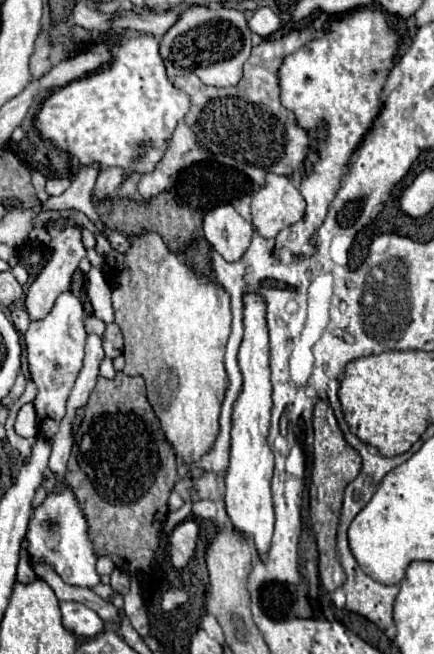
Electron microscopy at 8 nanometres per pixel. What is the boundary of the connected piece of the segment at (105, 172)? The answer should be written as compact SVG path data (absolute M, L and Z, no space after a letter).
M102 167L102 169L100 169L100 175L98 175L98 179L96 179L96 185L94 185L96 199L98 199L98 201L110 199L110 197L116 193L118 185L120 185L124 179L126 179L126 175L124 175L122 169Z

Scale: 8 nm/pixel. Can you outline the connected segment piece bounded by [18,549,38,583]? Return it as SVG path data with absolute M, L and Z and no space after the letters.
M22 549L22 559L18 562L18 583L32 583L36 581L38 575L34 573L34 569L28 563L26 549Z

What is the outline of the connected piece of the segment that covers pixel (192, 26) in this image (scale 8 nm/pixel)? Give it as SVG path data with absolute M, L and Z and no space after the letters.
M186 7L178 17L178 23L160 41L160 53L164 57L168 77L184 75L190 71L212 87L236 85L242 77L242 65L250 57L250 49L250 29L244 13L226 7Z

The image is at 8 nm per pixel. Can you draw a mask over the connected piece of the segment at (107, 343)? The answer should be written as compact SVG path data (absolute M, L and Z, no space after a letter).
M116 323L106 326L102 345L105 355L109 358L115 358L122 353L123 336Z

